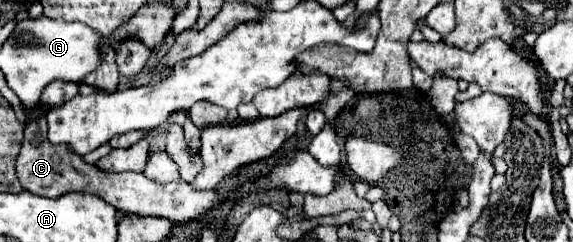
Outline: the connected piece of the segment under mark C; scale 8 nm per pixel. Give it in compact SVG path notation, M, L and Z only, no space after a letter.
M34 119L24 129L22 149L16 157L16 173L26 191L42 197L58 197L72 191L92 193L114 205L124 213L134 215L156 215L174 221L176 225L196 219L208 209L220 207L220 195L216 191L194 191L186 181L156 185L146 179L142 173L108 173L96 169L96 165L86 163L78 153L72 153L68 145L52 145L48 141L46 125L40 125L40 119Z

